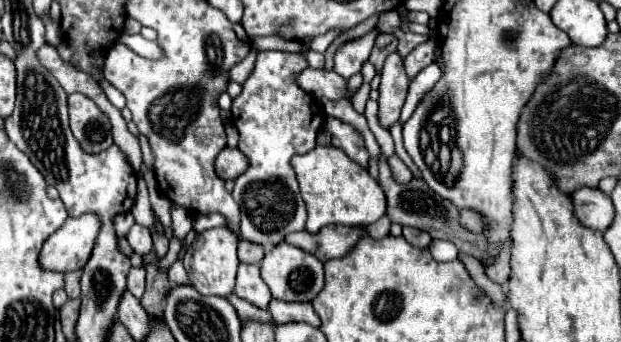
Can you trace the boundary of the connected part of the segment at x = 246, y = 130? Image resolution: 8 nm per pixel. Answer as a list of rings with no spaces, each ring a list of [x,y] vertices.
[[[258,51],[254,69],[242,85],[242,93],[232,99],[230,111],[240,133],[238,149],[250,161],[250,167],[236,179],[232,191],[242,215],[240,235],[264,247],[284,241],[292,231],[304,231],[306,225],[306,205],[290,159],[316,147],[316,133],[324,123],[324,111],[294,81],[304,67],[308,67],[304,53]]]

